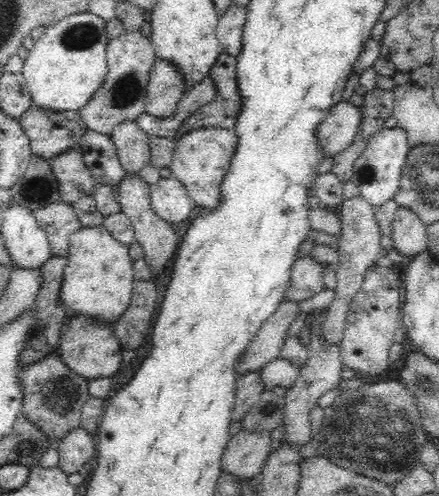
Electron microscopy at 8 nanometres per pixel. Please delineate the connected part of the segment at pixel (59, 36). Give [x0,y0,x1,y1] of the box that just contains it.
[23,10,108,111]

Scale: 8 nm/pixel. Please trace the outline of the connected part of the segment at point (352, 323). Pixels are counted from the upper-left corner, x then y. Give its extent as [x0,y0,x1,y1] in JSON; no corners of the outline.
[339,265,404,377]

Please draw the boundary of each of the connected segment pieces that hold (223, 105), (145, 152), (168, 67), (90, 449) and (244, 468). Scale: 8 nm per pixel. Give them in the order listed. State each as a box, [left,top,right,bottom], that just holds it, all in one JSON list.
[[178,50,240,137],[110,119,150,173],[145,58,187,118],[58,426,96,475],[222,429,272,479]]

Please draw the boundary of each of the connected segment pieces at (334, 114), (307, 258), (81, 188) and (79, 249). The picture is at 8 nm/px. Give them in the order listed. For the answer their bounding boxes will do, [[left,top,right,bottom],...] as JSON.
[[316,100,362,157],[284,254,336,302],[50,146,96,204],[60,225,134,325]]

